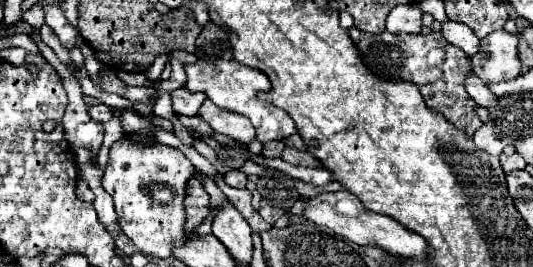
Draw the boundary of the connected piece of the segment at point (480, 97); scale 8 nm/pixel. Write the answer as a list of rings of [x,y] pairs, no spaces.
[[[467,75],[467,79],[465,79],[465,89],[467,89],[467,93],[471,95],[471,99],[475,101],[475,103],[479,103],[481,107],[489,107],[491,103],[495,103],[497,101],[497,97],[487,89],[487,85],[485,83],[481,83],[481,79],[477,79],[477,75]]]

